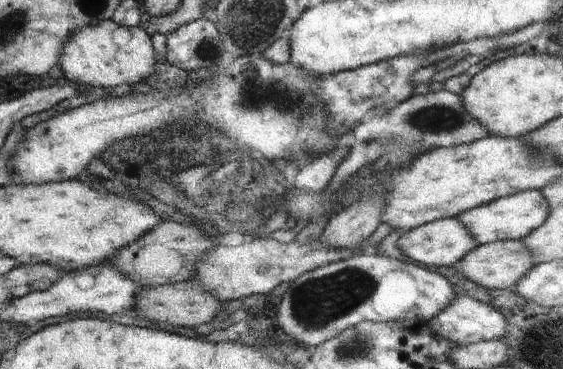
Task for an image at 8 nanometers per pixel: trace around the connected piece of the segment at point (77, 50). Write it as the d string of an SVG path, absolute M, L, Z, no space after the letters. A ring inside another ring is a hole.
M110 18L100 21L97 25L86 25L80 30L73 32L65 42L61 50L60 69L64 78L72 83L88 84L98 88L116 88L122 84L129 84L135 89L136 84L145 81L154 72L154 66L158 60L163 59L154 50L151 36L140 26L125 27L116 25Z

